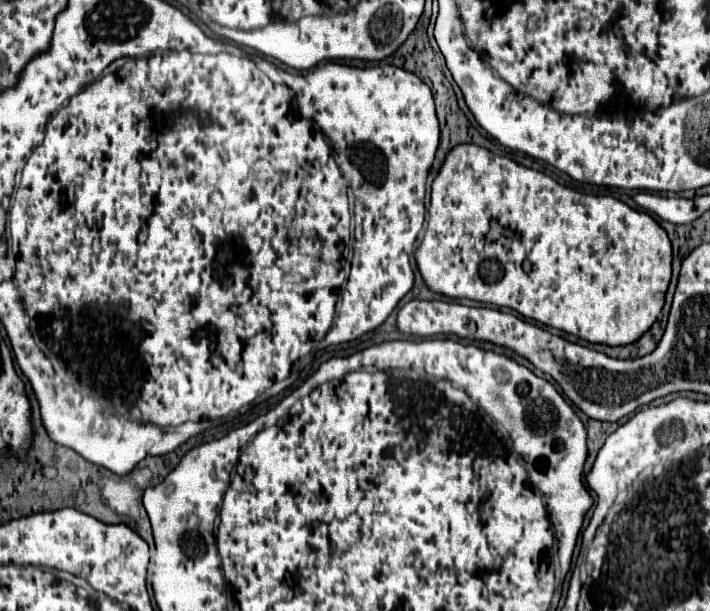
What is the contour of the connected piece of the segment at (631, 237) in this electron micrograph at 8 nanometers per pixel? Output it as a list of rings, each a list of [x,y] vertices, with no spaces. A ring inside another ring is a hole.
[[[457,144],[445,156],[445,160],[431,184],[427,232],[424,233],[419,248],[415,250],[417,268],[419,268],[421,278],[429,290],[445,294],[449,298],[467,298],[467,300],[475,300],[475,302],[483,302],[483,304],[493,304],[499,308],[511,308],[525,318],[537,320],[541,324],[557,328],[557,330],[563,330],[581,340],[587,340],[593,344],[605,344],[605,346],[633,344],[655,324],[655,320],[665,304],[665,292],[667,292],[669,280],[671,280],[671,260],[673,260],[671,240],[669,240],[667,232],[647,212],[641,212],[641,210],[637,212],[637,210],[629,208],[627,204],[623,204],[621,200],[615,200],[613,196],[593,196],[593,194],[581,194],[571,188],[565,188],[565,186],[557,184],[553,178],[545,176],[543,172],[525,168],[525,166],[517,164],[515,160],[497,156],[477,144]]]

